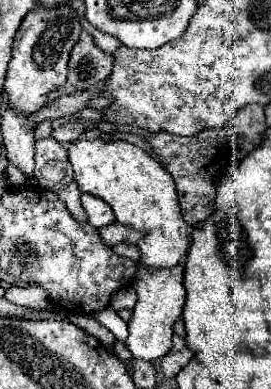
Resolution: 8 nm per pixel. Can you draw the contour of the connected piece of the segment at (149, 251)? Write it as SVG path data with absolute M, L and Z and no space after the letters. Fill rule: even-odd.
M91 139L91 141L75 141L69 145L67 149L69 153L69 161L73 165L75 171L75 181L79 185L81 191L91 193L99 199L103 199L105 203L109 203L109 207L115 213L115 221L121 225L127 225L135 231L141 231L145 237L137 243L137 249L141 253L139 257L139 265L145 269L171 269L175 265L179 265L189 249L189 233L187 233L187 223L181 217L179 211L179 199L177 199L177 191L175 191L175 181L171 177L171 173L167 173L167 169L155 161L147 151L143 151L137 145L131 145L127 141L111 141L105 143L101 139Z

